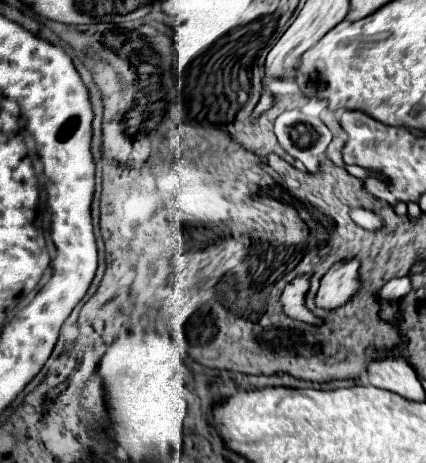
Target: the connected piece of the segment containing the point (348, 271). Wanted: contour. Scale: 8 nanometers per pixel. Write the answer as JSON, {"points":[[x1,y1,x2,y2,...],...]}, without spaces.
{"points":[[357,260,335,264,333,270,321,282,321,288,317,294,317,304,323,308,337,308,337,306,349,302,359,290,357,270,359,270]]}

